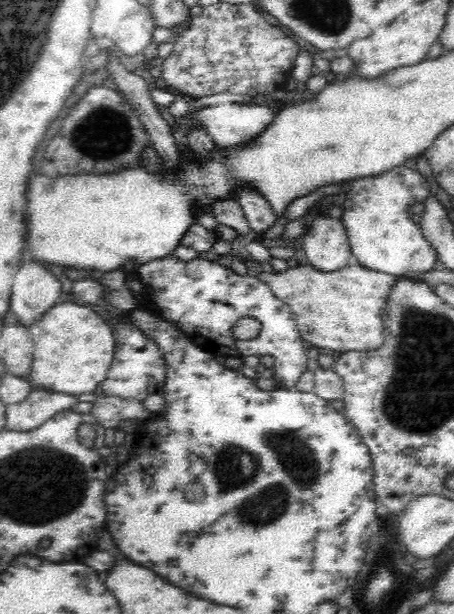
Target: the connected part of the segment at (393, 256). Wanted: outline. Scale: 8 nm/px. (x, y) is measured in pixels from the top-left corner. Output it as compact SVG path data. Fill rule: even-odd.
M405 165L376 176L353 179L342 205L343 222L352 249L352 261L367 270L405 276L413 272L431 271L438 252L423 235L419 224L411 218L411 205L425 202L431 195L428 178Z

